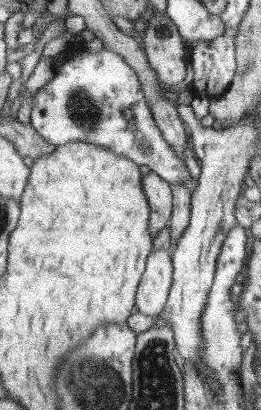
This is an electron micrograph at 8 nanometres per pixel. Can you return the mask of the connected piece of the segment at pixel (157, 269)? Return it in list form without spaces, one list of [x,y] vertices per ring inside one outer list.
[[[169,249],[152,251],[136,295],[138,312],[156,318],[162,314],[173,287],[173,275],[173,256]]]

